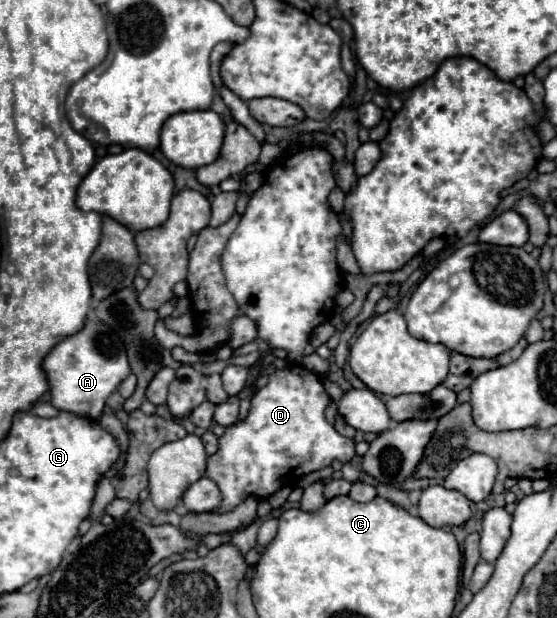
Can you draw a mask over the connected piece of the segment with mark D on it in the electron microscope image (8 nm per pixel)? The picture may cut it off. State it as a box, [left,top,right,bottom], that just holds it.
[206,366,356,512]

